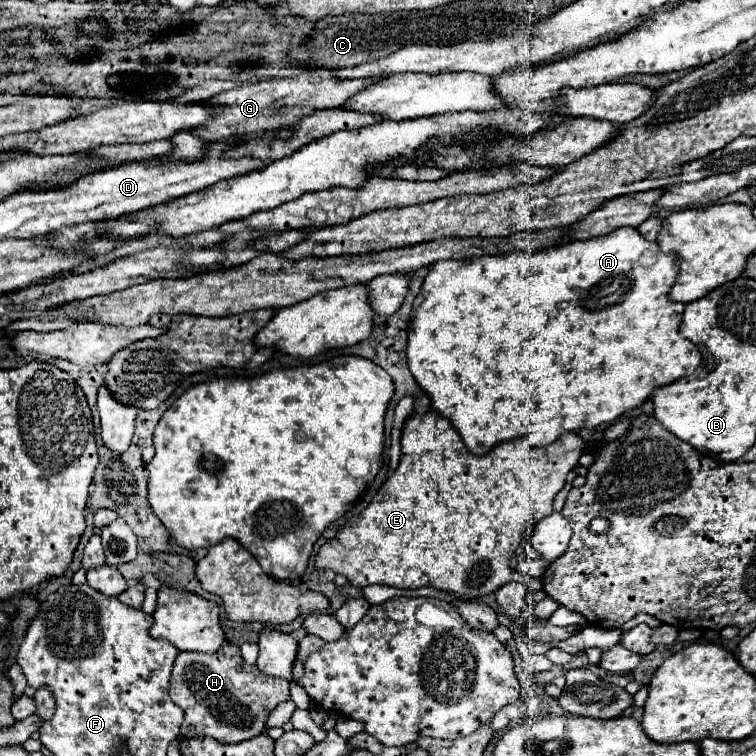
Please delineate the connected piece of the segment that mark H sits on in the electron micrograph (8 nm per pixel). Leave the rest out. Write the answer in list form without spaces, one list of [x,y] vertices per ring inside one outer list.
[[[224,643],[214,655],[180,653],[168,691],[170,699],[184,709],[180,735],[188,739],[212,737],[220,743],[240,743],[260,735],[270,711],[290,699],[288,681],[264,675],[256,665],[248,665],[240,655],[240,647],[232,643]]]

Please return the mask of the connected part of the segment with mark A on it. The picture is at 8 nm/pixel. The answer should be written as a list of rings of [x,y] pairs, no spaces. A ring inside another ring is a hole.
[[[620,227],[604,237],[556,245],[556,249],[544,249],[544,253],[504,253],[504,257],[472,257],[472,261],[438,261],[430,267],[422,291],[414,299],[406,349],[410,371],[418,385],[428,393],[434,411],[450,419],[472,453],[484,455],[494,445],[522,435],[531,435],[531,447],[546,447],[568,431],[612,423],[622,413],[642,405],[656,387],[674,383],[696,371],[702,355],[696,345],[684,339],[678,331],[684,303],[674,303],[668,299],[676,275],[676,259],[660,251],[658,243],[640,237],[638,229],[628,227]]]

